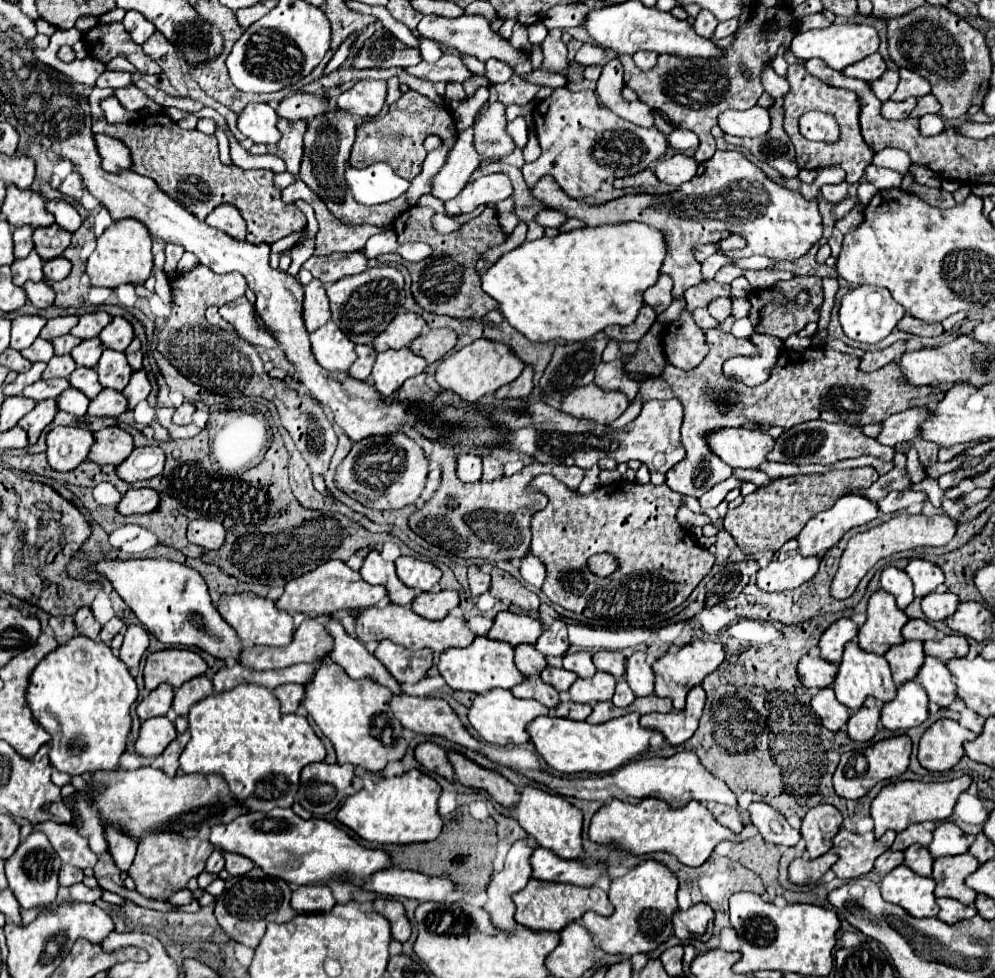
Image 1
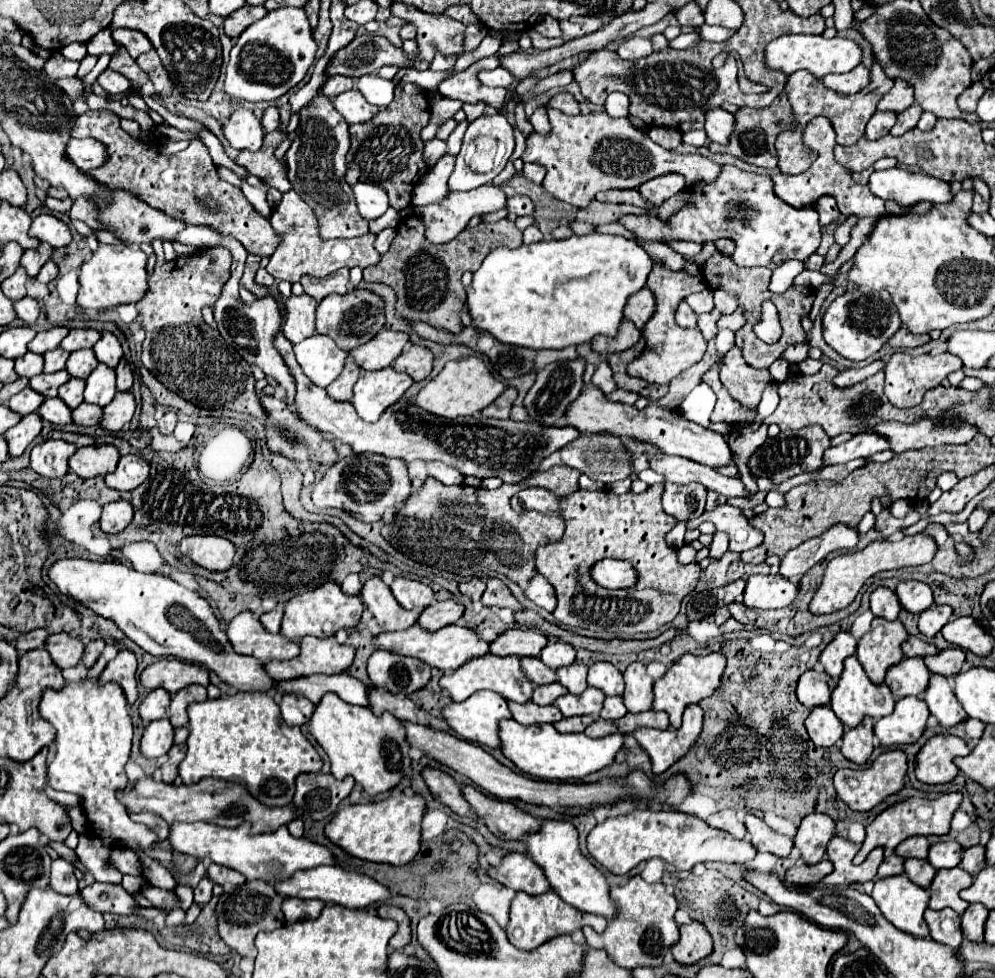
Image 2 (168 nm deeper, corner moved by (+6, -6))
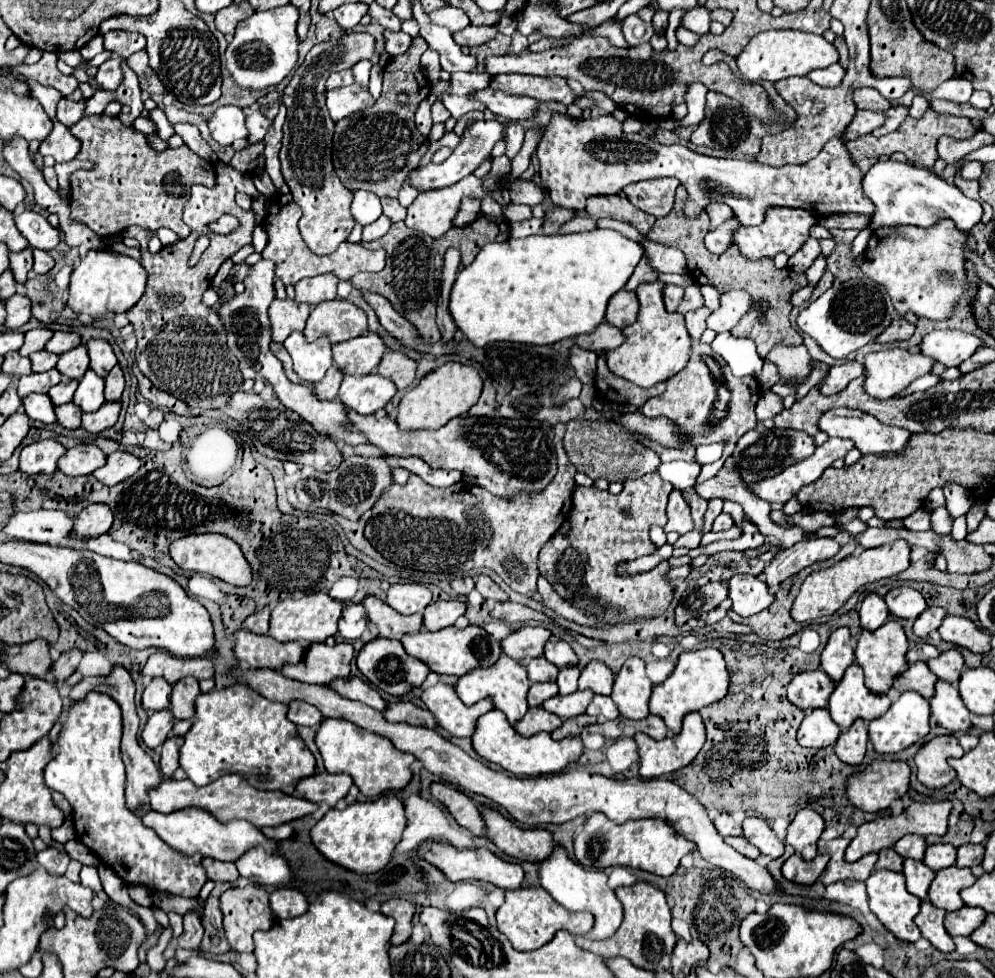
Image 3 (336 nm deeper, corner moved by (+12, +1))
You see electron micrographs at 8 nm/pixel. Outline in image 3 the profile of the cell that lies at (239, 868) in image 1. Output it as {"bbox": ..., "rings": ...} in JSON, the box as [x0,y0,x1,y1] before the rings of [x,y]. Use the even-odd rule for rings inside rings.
{"bbox":[202,858,238,882],"rings":[[[202,858],[202,866],[210,880],[214,882],[234,882],[238,878],[238,870],[234,862],[220,862],[212,858]]]}

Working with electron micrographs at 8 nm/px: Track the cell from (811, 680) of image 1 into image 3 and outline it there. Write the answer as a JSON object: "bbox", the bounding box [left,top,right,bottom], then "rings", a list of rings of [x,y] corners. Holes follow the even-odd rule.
{"bbox":[788,670,834,710],"rings":[[[822,670],[800,672],[788,684],[788,700],[802,710],[826,708],[832,690],[834,682]]]}

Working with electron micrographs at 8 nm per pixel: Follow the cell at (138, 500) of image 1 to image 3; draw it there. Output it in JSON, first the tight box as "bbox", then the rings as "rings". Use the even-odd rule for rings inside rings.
{"bbox":[72,504,114,538],"rings":[[[90,504],[76,516],[76,524],[72,532],[84,538],[94,538],[108,532],[112,522],[114,522],[114,514],[108,504]]]}

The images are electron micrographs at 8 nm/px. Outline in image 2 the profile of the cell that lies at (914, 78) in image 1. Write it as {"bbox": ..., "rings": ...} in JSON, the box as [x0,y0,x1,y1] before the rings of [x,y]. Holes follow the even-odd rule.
{"bbox":[876,79,914,113],"rings":[[[896,79],[894,87],[880,99],[876,109],[878,111],[896,111],[896,113],[902,113],[912,103],[914,103],[914,89],[906,81]]]}

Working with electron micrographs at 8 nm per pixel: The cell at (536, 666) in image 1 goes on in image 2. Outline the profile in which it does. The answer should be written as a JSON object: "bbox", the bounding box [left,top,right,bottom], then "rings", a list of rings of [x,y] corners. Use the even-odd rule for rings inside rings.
{"bbox":[520,657,556,685],"rings":[[[538,657],[520,659],[520,665],[522,665],[522,671],[528,675],[528,679],[536,685],[548,685],[556,681],[556,671],[546,667]]]}

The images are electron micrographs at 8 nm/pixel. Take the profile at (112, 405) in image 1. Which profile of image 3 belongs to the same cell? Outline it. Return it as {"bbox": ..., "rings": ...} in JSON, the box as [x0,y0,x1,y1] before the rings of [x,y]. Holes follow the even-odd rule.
{"bbox":[56,402,82,428],"rings":[[[68,402],[56,408],[56,418],[64,428],[80,428],[80,416],[82,416],[82,410],[74,402]]]}

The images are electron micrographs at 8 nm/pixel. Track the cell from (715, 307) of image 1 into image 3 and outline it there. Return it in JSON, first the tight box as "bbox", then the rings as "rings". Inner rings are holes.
{"bbox":[684,306,712,342],"rings":[[[706,306],[694,310],[694,312],[688,312],[684,318],[686,318],[686,328],[690,332],[690,336],[698,342],[702,332],[706,330],[706,318],[712,314],[712,310],[708,310]]]}

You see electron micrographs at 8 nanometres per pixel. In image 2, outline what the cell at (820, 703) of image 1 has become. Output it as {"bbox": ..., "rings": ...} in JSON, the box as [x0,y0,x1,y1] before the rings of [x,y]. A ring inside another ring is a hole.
{"bbox":[806,707,844,747],"rings":[[[814,707],[806,719],[806,731],[814,745],[832,747],[844,735],[844,725],[830,707]]]}

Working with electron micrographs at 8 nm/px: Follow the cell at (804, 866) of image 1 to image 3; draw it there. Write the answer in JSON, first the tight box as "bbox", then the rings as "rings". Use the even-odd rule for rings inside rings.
{"bbox":[782,854,830,884],"rings":[[[794,854],[794,856],[790,856],[786,862],[784,862],[784,866],[782,866],[782,874],[784,874],[784,878],[786,880],[792,880],[792,882],[796,882],[796,884],[814,884],[816,880],[818,880],[818,876],[820,876],[820,872],[826,868],[826,864],[828,864],[828,860],[830,860],[830,856],[828,854],[818,854],[814,860],[804,860],[802,856],[798,856],[798,854]]]}

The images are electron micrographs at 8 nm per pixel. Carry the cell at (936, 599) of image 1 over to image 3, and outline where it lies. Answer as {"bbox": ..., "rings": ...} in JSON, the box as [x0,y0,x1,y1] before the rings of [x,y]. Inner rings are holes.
{"bbox":[914,606,946,638],"rings":[[[942,606],[926,608],[926,612],[914,620],[914,634],[918,638],[926,638],[932,630],[936,630],[940,626],[944,616],[946,616],[946,610]]]}

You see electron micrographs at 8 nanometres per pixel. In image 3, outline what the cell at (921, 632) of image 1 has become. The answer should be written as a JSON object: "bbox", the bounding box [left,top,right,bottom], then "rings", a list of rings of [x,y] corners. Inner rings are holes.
{"bbox":[906,642,940,662],"rings":[[[918,642],[914,648],[910,648],[908,652],[906,652],[906,660],[908,662],[916,662],[916,660],[930,660],[930,658],[936,658],[940,652],[938,652],[938,648],[936,646],[932,646],[932,644],[926,644],[926,642]]]}

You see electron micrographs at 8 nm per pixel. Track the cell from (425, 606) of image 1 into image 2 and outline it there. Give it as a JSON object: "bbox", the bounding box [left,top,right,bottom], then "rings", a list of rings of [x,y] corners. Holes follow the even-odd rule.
{"bbox":[418,599,464,631],"rings":[[[448,599],[434,603],[432,607],[426,607],[418,619],[418,625],[428,629],[428,631],[438,631],[446,625],[454,625],[464,613],[464,605]]]}

